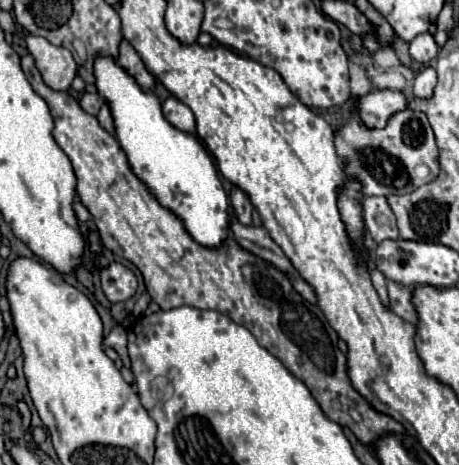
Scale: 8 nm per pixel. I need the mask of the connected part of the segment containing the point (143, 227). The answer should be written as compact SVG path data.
M30 54L22 56L22 70L52 112L52 136L74 166L78 196L94 216L102 244L112 254L130 260L142 272L148 294L162 310L194 306L198 310L222 312L236 324L242 324L262 348L308 386L322 412L340 426L350 428L362 444L372 444L384 432L404 432L398 420L376 412L354 390L348 378L346 354L338 348L338 334L326 322L322 310L294 290L284 272L244 250L234 238L226 238L218 248L208 248L192 240L184 222L164 208L146 184L138 180L118 140L98 124L96 116L84 112L68 92L48 88Z

